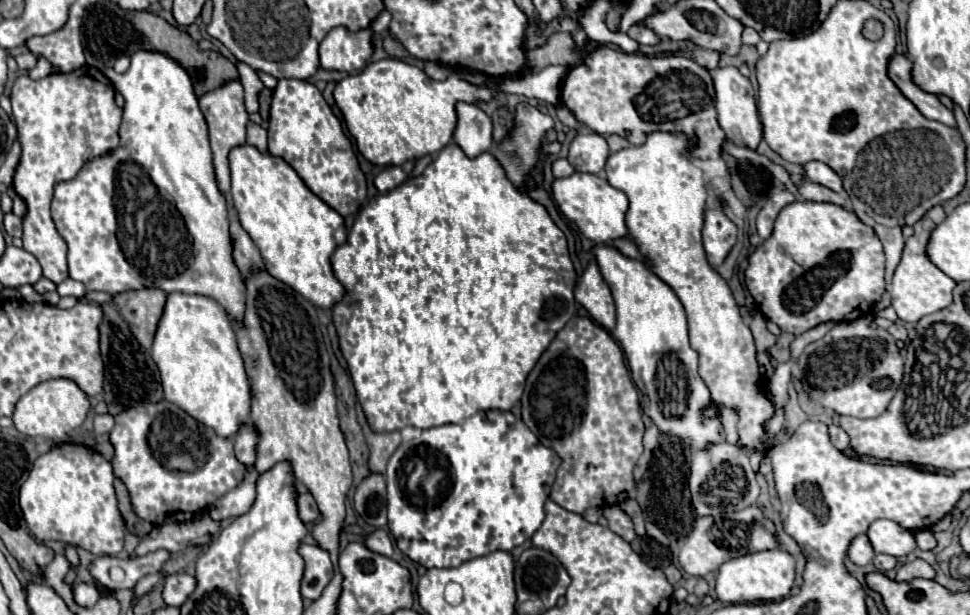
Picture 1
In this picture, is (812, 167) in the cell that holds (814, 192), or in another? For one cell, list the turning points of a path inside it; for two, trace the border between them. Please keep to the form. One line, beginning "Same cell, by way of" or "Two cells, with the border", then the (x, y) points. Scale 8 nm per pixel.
Two cells, with the border (805, 177), (843, 195)

